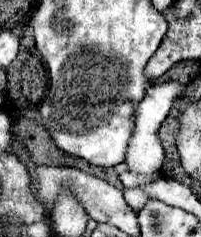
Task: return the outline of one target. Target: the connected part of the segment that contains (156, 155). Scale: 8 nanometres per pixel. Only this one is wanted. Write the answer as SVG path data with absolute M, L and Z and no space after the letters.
M167 81L167 83L157 83L157 85L151 85L143 97L143 101L139 103L137 107L137 125L135 125L135 133L129 141L129 151L127 151L127 163L131 167L131 171L135 173L153 173L153 171L159 171L161 169L161 163L163 163L163 147L161 147L161 141L157 137L157 129L161 125L161 121L167 117L173 101L185 91L185 85L181 83L175 83L175 81Z

